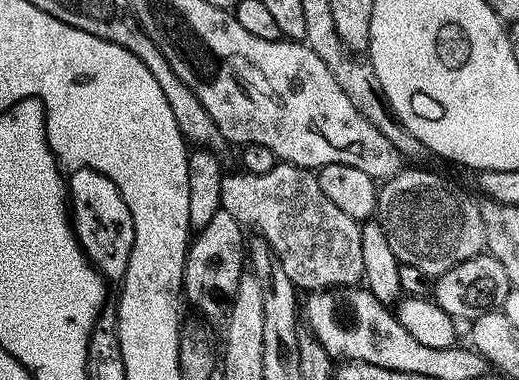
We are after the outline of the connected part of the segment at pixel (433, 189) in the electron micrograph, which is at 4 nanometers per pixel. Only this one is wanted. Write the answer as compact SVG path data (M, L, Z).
M403 168L393 178L388 179L380 187L377 195L376 217L387 236L387 244L391 244L391 252L395 252L397 261L415 264L425 274L440 276L455 264L468 258L474 258L486 249L485 224L481 215L481 202L473 199L461 186L456 186L449 178L441 174L432 174L429 170L409 170Z

